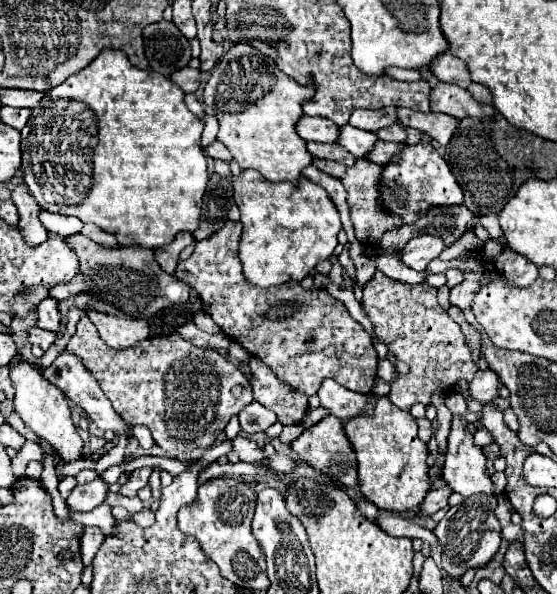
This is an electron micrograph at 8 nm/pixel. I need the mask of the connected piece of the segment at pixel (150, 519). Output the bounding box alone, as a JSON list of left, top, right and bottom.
[132,510,154,528]

